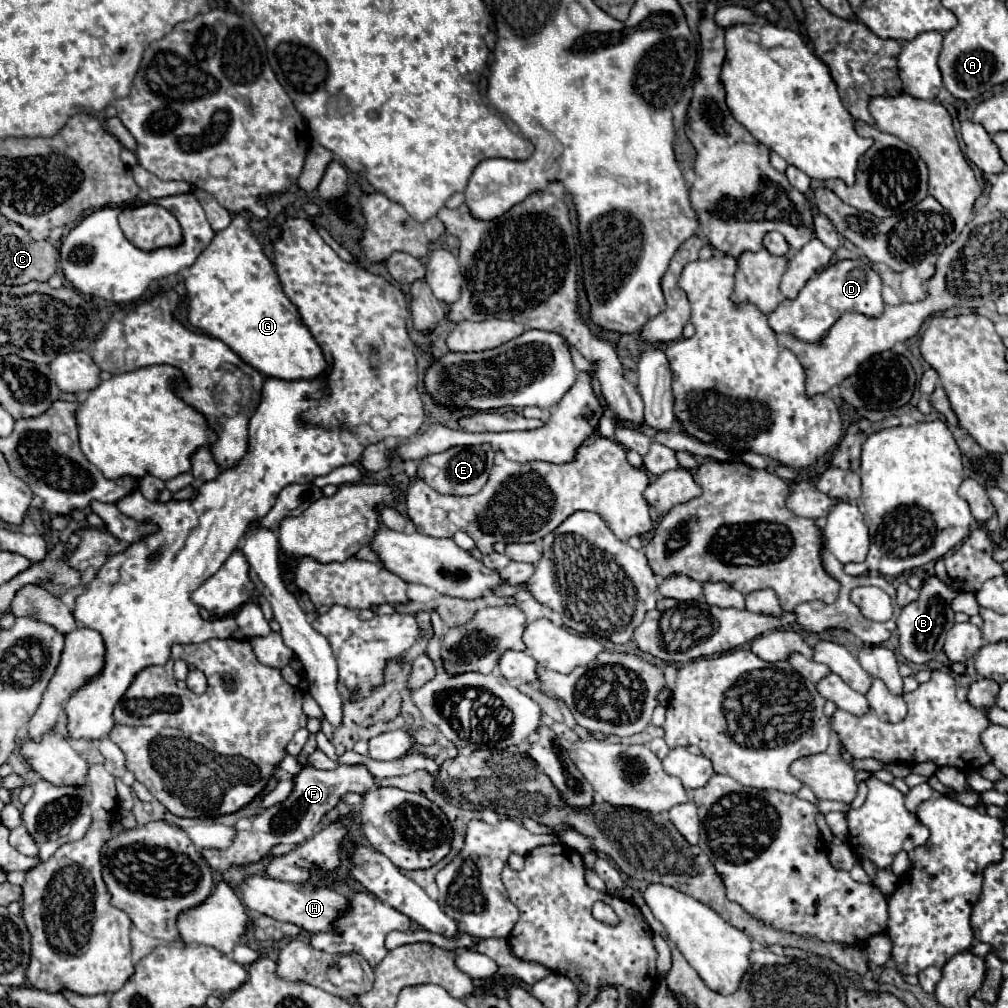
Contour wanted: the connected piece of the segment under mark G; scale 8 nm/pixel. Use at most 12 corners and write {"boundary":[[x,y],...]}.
{"boundary":[[247,221],[189,267],[189,323],[261,375],[325,371]]}

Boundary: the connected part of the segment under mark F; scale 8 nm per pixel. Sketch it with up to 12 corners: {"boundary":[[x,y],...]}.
{"boundary":[[307,763],[293,791],[255,815],[227,849],[203,849],[211,869],[255,863],[275,845],[299,845],[347,793],[375,779],[361,767]]}

